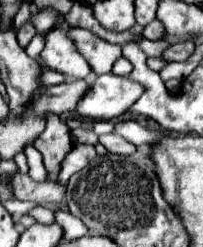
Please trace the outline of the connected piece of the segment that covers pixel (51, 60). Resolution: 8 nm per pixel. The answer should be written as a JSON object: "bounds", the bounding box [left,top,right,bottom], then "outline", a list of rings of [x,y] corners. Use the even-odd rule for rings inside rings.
{"bounds":[39,16,91,78],"outline":[[[63,16],[57,26],[47,34],[47,42],[43,52],[39,54],[39,66],[43,70],[57,70],[65,76],[87,78],[91,74],[91,66],[87,60],[73,48],[73,42],[63,34]]]}

